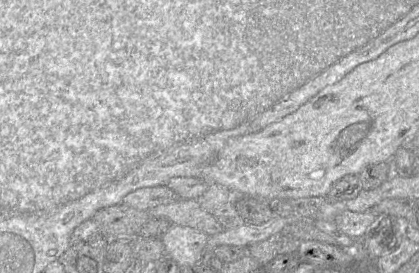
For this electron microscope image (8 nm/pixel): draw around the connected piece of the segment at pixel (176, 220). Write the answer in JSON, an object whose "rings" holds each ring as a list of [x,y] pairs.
{"rings":[[[177,199],[155,206],[147,212],[150,217],[166,219],[172,224],[189,226],[208,236],[224,230],[213,214],[203,210],[196,199]]]}

